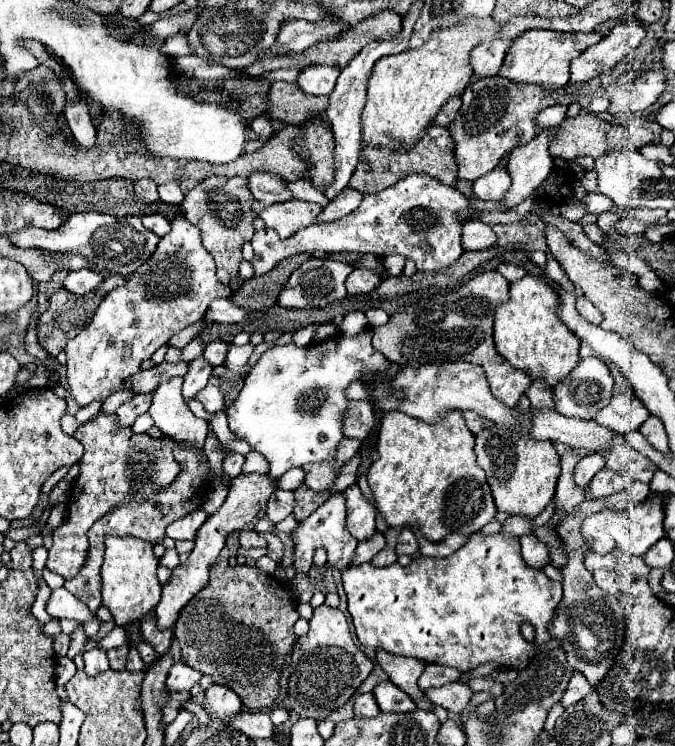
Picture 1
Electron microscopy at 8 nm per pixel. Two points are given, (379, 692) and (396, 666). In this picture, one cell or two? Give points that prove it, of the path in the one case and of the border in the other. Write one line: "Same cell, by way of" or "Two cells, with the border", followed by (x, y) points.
Two cells, with the border (388, 679), (401, 688), (405, 694), (409, 695), (409, 698), (416, 704), (416, 708)

